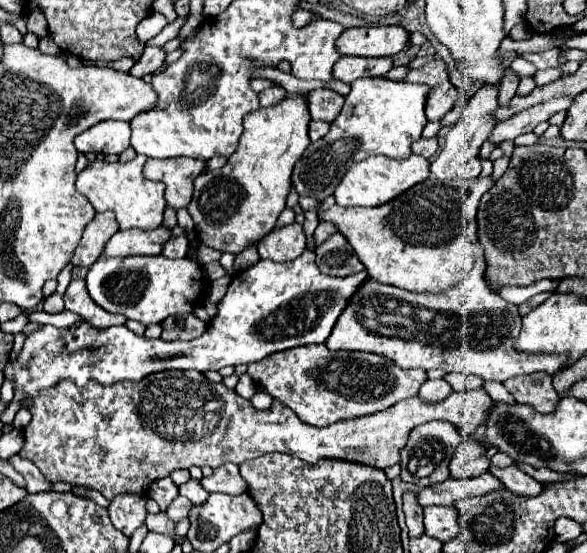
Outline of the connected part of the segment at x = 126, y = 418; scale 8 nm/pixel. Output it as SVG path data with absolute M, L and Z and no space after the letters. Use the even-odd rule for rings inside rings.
M168 370L162 374L150 374L150 378L142 382L118 382L118 386L84 386L82 390L78 390L72 382L62 382L62 386L46 390L46 394L40 394L34 400L34 406L30 408L32 422L24 428L26 442L20 450L20 456L36 464L48 482L62 480L68 484L90 486L102 492L111 501L116 494L122 493L142 492L144 496L154 480L166 478L172 470L178 468L218 468L226 462L242 464L250 458L264 456L266 452L284 452L308 464L314 464L320 458L342 458L384 470L386 466L392 466L400 460L398 452L406 444L408 432L414 426L430 420L448 420L456 424L464 436L472 436L476 428L486 420L486 410L490 410L488 406L494 406L494 402L484 392L484 388L452 392L444 402L438 404L426 404L418 396L414 396L390 406L388 410L382 410L380 414L316 428L304 424L292 410L286 410L286 406L282 406L280 402L274 402L270 410L260 412L250 404L250 400L238 396L222 382L214 384L204 374L194 370ZM160 396L166 398L164 404L158 402ZM134 474L138 474L136 484Z

